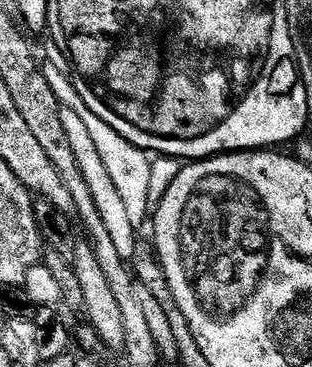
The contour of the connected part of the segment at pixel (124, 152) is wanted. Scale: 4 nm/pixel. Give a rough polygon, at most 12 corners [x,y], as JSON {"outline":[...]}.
{"outline":[[45,64],[59,106],[87,128],[135,229],[150,203],[151,156],[88,110],[69,76]]}

